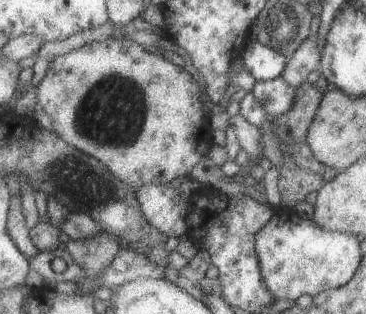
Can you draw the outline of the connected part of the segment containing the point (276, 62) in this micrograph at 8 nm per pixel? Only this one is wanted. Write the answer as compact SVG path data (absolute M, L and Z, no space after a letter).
M251 40L242 57L249 71L259 81L280 77L283 70L287 68L288 57L262 44L259 40Z

